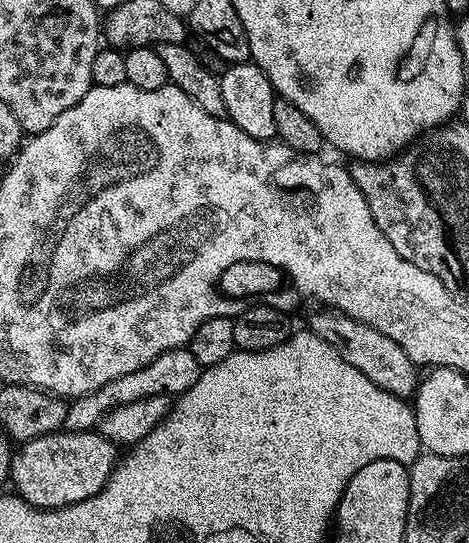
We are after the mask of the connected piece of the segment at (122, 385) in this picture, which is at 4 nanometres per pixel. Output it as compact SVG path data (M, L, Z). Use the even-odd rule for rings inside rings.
M177 347L174 351L165 351L143 369L135 369L135 373L126 373L123 377L115 377L115 381L107 381L107 385L103 385L91 393L76 396L69 403L65 427L71 431L88 431L94 428L102 415L113 407L156 395L170 397L182 395L187 389L191 389L191 385L201 376L201 373L202 368L185 347Z

